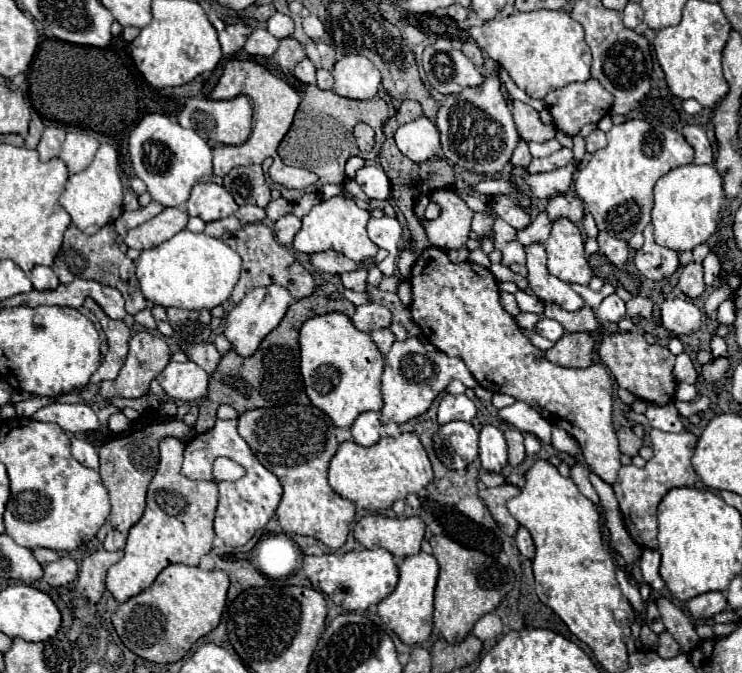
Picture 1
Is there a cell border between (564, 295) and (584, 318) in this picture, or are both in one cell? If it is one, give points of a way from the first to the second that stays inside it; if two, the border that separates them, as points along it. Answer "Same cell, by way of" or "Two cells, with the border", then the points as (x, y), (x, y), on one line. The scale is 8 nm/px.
Two cells, with the border (543, 301), (557, 302), (563, 309), (569, 311), (579, 310), (585, 304)

